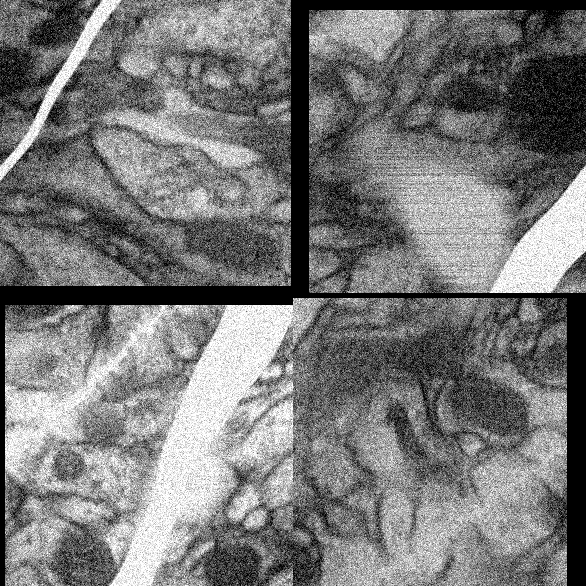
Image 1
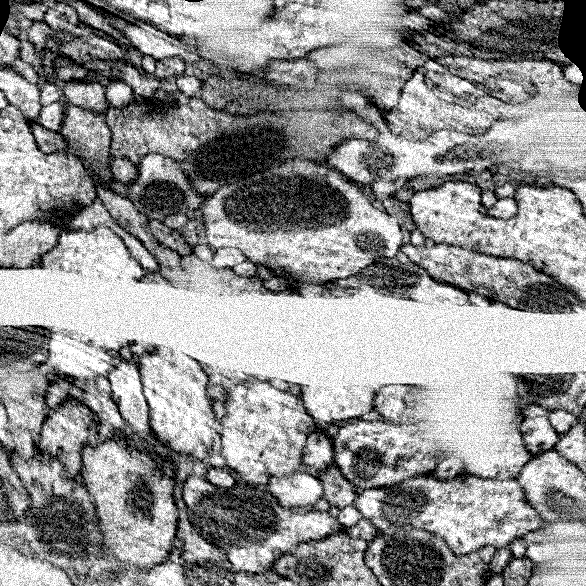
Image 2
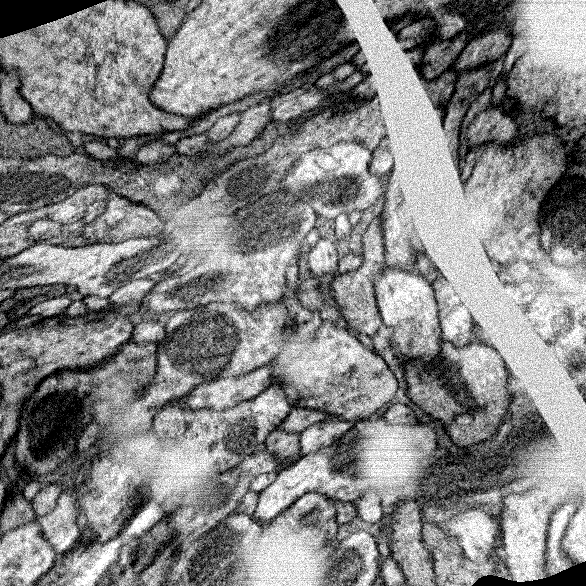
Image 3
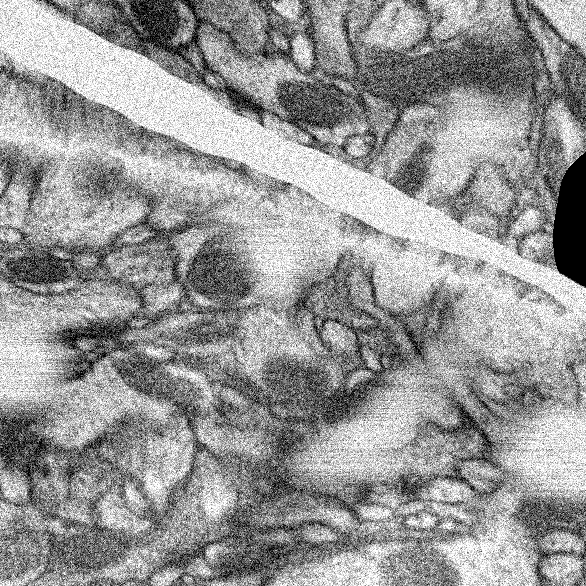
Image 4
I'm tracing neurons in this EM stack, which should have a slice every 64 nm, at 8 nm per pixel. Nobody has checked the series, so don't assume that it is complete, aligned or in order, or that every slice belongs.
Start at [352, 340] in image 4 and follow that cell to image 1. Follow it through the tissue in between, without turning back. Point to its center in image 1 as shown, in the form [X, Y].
[506, 32]

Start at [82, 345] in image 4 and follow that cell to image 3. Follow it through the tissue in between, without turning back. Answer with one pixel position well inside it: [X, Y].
[77, 309]

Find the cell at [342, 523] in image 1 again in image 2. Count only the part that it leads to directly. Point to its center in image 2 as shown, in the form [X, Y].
[56, 392]

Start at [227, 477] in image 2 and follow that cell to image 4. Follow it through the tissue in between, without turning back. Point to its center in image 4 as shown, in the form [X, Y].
[360, 146]

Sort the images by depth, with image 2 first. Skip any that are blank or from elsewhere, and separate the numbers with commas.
2, 1, 3, 4

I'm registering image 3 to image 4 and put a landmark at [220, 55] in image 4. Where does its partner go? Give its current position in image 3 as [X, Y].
[277, 498]

